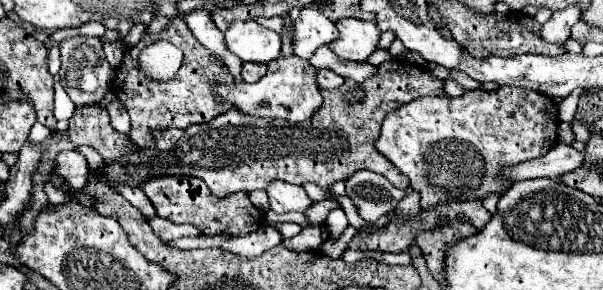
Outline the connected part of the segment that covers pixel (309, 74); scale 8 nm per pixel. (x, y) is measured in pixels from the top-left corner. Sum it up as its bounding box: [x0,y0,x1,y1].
[215,57,323,123]

